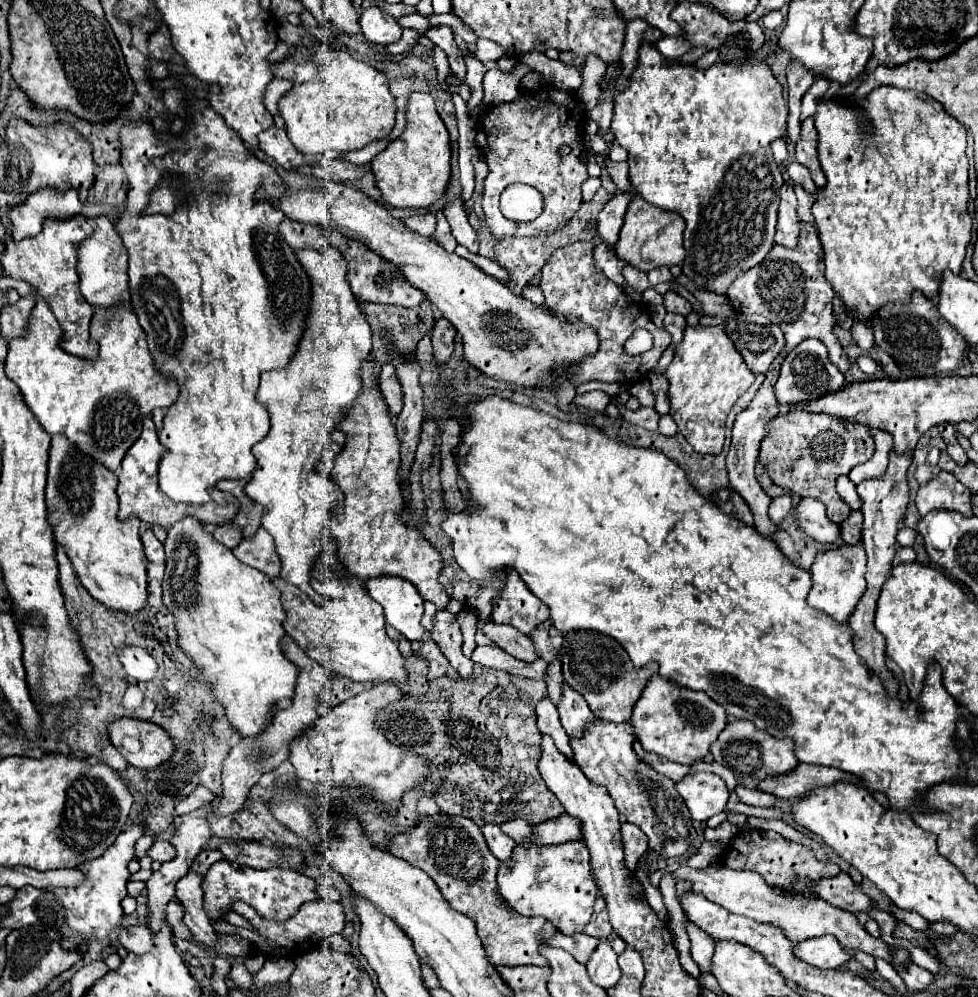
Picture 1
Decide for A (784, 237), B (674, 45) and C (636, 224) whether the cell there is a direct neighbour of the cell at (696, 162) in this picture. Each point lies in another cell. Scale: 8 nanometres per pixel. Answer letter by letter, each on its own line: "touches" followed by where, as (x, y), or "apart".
A: touches (777, 213)
B: touches (662, 54)
C: touches (672, 212)

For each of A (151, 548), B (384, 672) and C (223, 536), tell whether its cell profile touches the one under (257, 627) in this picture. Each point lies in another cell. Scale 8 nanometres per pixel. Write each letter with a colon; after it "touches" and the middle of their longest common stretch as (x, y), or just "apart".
A: touches (164, 553)
B: touches (282, 605)
C: touches (215, 538)

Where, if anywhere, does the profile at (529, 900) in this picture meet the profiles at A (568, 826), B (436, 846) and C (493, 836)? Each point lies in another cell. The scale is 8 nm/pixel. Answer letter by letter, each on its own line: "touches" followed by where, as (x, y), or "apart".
A: touches (553, 844)
B: touches (504, 897)
C: touches (510, 857)

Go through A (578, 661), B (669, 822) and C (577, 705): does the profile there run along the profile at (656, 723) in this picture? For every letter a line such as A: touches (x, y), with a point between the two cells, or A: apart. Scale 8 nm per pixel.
A: touches (640, 696)
B: touches (633, 729)
C: apart

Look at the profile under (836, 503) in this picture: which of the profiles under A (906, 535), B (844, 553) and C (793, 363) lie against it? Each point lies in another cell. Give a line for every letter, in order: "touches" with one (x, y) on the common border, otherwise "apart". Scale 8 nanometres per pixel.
A: apart
B: apart
C: touches (792, 408)

